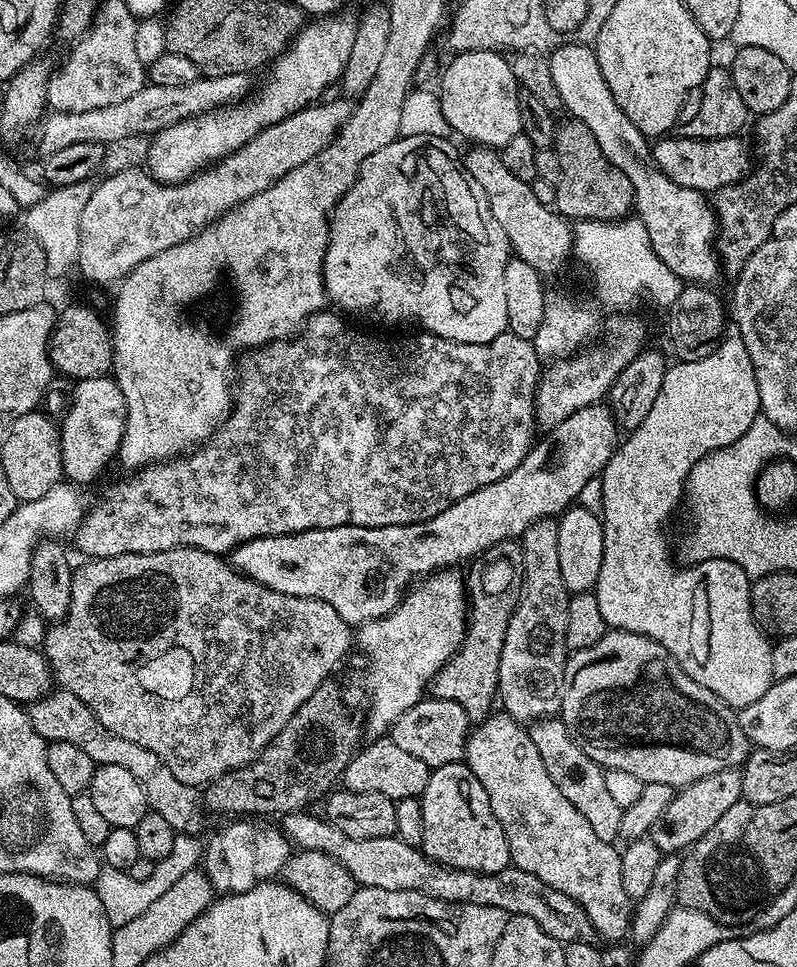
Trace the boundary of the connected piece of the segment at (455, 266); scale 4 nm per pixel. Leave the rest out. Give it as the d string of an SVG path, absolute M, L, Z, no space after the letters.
M430 134L399 135L394 142L390 142L390 146L382 146L382 150L374 150L374 154L370 154L370 158L366 158L366 162L362 162L360 173L354 182L354 186L350 186L350 190L346 190L346 194L336 203L336 209L332 211L332 219L328 226L328 249L324 255L324 290L327 299L331 303L333 300L337 304L335 307L341 313L353 312L356 316L373 316L374 319L385 320L388 324L396 324L399 320L409 320L410 323L417 324L415 326L417 329L431 332L433 336L441 336L447 340L462 342L463 344L485 344L494 338L498 338L498 334L509 331L506 312L505 271L510 257L510 249L506 234L502 234L502 226L498 226L498 221L495 220L494 214L490 214L490 206L486 202L486 194L482 194L482 186L478 186L478 182L474 182L474 178L470 178L470 174L464 168L461 149L456 149L450 141L451 139L442 136L431 136Z

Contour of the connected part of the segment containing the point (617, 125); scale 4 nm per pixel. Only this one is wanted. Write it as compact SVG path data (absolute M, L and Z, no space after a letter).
M564 44L554 49L547 61L563 111L571 119L582 122L582 126L594 134L594 142L598 142L602 154L606 154L606 158L610 158L610 162L614 162L614 166L630 178L634 212L646 226L646 234L650 234L654 254L658 254L658 258L662 258L662 262L666 262L666 266L670 266L672 273L682 282L715 285L722 265L714 247L716 213L709 197L698 190L670 182L670 178L658 170L649 137L643 136L638 126L622 114L622 106L614 102L614 94L610 94L610 86L606 86L606 78L602 78L602 66L598 66L595 47Z

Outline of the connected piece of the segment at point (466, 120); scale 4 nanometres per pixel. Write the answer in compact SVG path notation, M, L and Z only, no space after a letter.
M472 50L460 52L451 57L453 60L439 73L440 88L438 95L442 114L446 114L446 122L453 133L457 132L467 143L482 148L495 148L497 150L506 146L510 138L521 135L522 110L520 109L520 85L514 76L507 55L491 52L490 50Z

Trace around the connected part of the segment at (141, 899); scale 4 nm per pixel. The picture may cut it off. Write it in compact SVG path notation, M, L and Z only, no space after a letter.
M177 834L174 838L174 850L170 850L166 858L156 861L154 874L150 874L150 878L146 878L143 882L138 882L138 878L130 878L128 871L114 870L107 866L101 867L94 887L98 898L102 898L106 918L113 928L126 926L126 922L138 918L138 914L146 914L146 910L150 910L150 905L158 902L158 898L162 898L162 894L166 894L166 890L170 890L170 886L174 886L174 882L178 882L182 874L197 871L204 855L204 844L200 839L201 837L196 834Z

